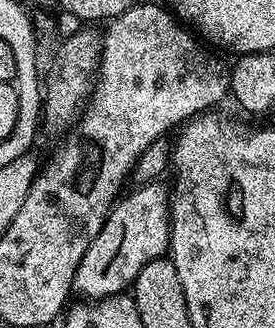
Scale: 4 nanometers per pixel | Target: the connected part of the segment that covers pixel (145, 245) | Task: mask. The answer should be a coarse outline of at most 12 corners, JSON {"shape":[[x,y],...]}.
{"shape":[[164,182],[118,198],[73,278],[82,300],[128,292],[169,251]]}

